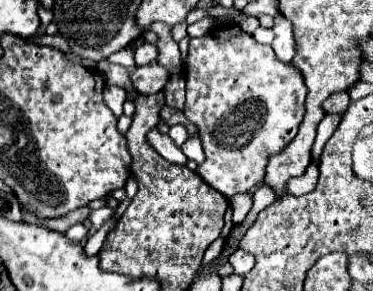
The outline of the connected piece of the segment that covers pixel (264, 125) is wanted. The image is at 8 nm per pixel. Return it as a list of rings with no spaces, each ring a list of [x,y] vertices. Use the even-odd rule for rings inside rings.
[[[219,27],[201,39],[191,39],[185,67],[185,117],[197,125],[205,153],[205,161],[197,167],[199,177],[225,197],[251,191],[253,187],[263,183],[265,165],[269,157],[281,153],[299,131],[299,123],[305,115],[307,95],[307,87],[301,79],[301,73],[293,65],[277,61],[269,45],[257,43],[241,27]]]

